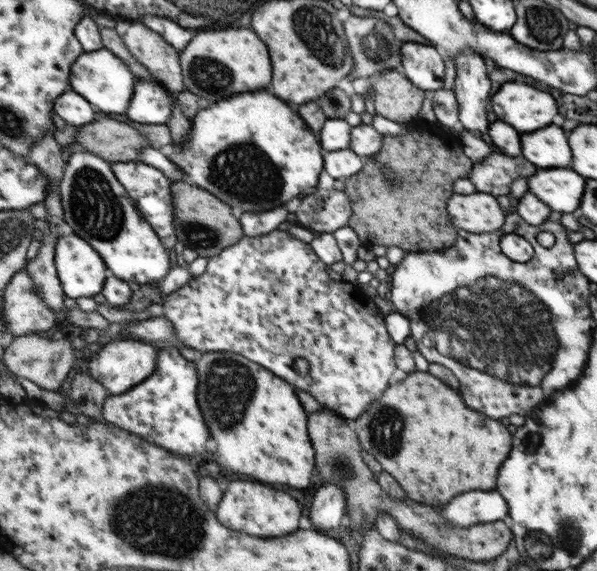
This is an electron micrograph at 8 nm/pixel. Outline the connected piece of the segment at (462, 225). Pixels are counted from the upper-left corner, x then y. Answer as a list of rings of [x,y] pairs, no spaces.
[[[476,191],[456,194],[448,200],[450,222],[457,228],[471,233],[494,232],[505,223],[506,216],[493,194]]]

